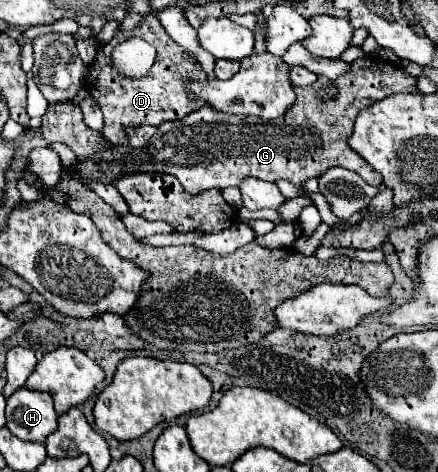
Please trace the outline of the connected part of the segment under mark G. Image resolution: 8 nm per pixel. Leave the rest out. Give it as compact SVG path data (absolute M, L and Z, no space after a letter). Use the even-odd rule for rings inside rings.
M364 56L354 60L352 70L336 78L334 82L318 76L312 86L294 86L294 90L296 104L282 118L270 122L262 118L238 118L232 114L222 114L218 110L210 110L210 106L202 106L186 118L162 122L158 128L128 128L128 146L114 146L108 152L96 154L102 164L80 160L76 170L84 178L102 182L112 182L120 174L132 172L172 174L190 194L198 194L208 188L240 186L242 178L250 176L266 182L276 182L278 178L284 178L296 186L302 186L306 178L320 176L334 166L342 166L360 174L370 186L380 186L382 176L362 156L350 150L348 136L352 134L354 118L366 106L372 106L374 102L390 96L392 90L408 90L416 94L416 78L406 74L398 64L380 62L378 56ZM326 86L334 86L338 90L336 98L318 98L318 92ZM342 150L350 156L342 156Z

